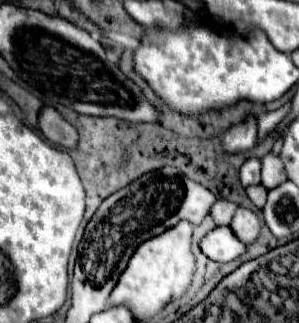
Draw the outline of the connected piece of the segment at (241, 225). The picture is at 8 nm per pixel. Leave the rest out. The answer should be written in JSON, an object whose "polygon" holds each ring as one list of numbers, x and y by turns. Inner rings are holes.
{"polygon":[[240,207,236,211,230,227,234,227,234,233,238,235,238,239,248,245,248,243,256,241,256,237,260,235,262,221,260,221,260,215,256,211,246,209,246,207]]}

